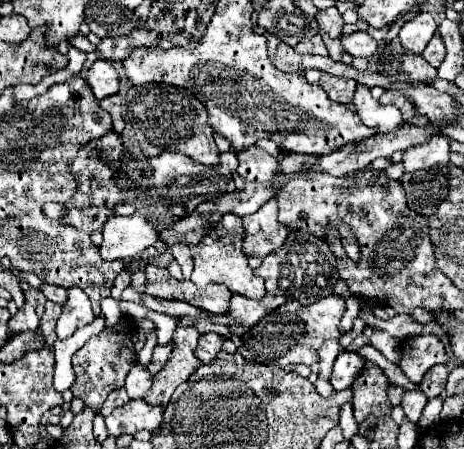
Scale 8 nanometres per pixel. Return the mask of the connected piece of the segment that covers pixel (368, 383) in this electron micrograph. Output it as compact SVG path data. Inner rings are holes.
M371 361L363 367L363 375L355 377L353 383L353 415L357 423L363 423L367 415L373 415L377 421L391 415L391 403L387 397L389 381L383 369Z

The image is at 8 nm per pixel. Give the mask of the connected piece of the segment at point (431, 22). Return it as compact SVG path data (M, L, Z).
M419 13L401 27L399 37L407 51L419 55L435 35L435 29L437 29L435 19L429 13Z

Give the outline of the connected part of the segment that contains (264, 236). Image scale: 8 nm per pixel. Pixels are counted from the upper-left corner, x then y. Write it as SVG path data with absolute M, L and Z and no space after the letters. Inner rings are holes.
M267 201L257 213L243 217L245 253L253 257L267 257L279 249L287 239L287 229L277 223L277 203Z

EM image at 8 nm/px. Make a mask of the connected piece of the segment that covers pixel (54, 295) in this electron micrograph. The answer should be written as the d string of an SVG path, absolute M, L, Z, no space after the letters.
M41 285L39 291L41 291L49 301L53 301L53 303L57 303L57 305L63 305L63 303L67 301L67 289L63 289L63 287L55 287L55 285Z

